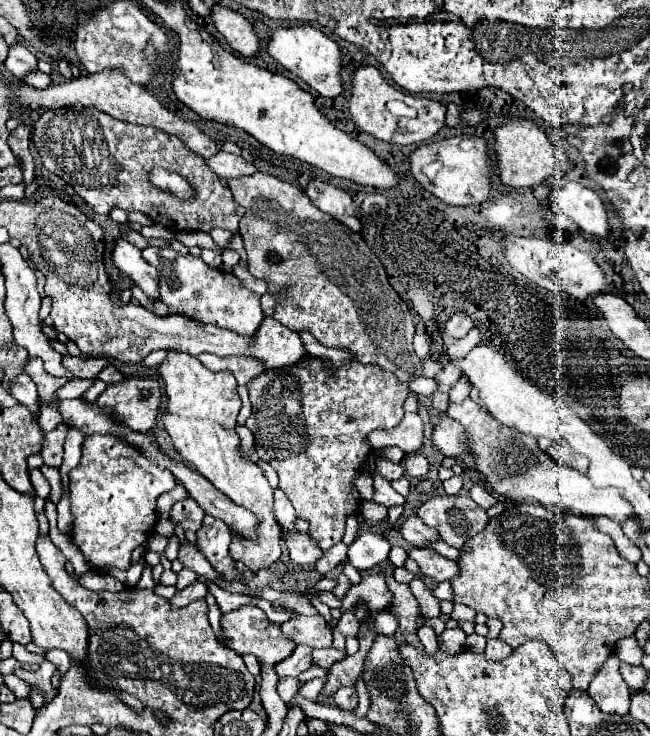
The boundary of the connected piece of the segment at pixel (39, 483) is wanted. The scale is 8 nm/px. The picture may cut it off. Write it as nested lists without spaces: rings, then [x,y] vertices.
[[[31,470],[31,484],[33,484],[33,488],[35,488],[35,494],[39,496],[39,498],[47,498],[49,496],[49,482],[47,482],[47,478],[41,474],[41,470]]]

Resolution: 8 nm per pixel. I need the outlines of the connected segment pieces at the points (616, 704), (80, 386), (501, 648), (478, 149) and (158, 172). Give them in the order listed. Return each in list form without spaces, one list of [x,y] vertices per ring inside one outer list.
[[[615,654],[609,656],[609,660],[601,666],[601,670],[591,680],[587,694],[597,702],[597,706],[603,712],[625,716],[629,714],[631,690],[621,678],[619,666],[621,666],[621,660]]]
[[[73,380],[73,382],[67,382],[65,386],[61,386],[57,390],[57,400],[65,400],[65,398],[81,398],[81,394],[93,384],[95,380]]]
[[[499,638],[487,640],[487,648],[485,648],[485,658],[487,658],[487,660],[497,662],[497,660],[507,658],[511,652],[513,652],[513,650],[511,650],[503,640],[499,640]]]
[[[453,136],[425,144],[409,154],[413,178],[433,196],[449,206],[481,204],[491,192],[491,160],[487,154],[487,142],[475,136]]]
[[[155,168],[149,174],[151,183],[165,192],[171,192],[182,200],[187,200],[193,196],[193,188],[181,175],[169,170]]]

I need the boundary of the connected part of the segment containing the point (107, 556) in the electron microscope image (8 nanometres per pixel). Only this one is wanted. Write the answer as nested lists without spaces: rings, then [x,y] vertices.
[[[85,436],[81,462],[69,472],[69,478],[71,512],[75,516],[73,542],[93,568],[115,566],[127,570],[133,550],[147,542],[149,530],[157,524],[155,504],[159,494],[169,492],[177,484],[173,474],[161,470],[115,436]]]

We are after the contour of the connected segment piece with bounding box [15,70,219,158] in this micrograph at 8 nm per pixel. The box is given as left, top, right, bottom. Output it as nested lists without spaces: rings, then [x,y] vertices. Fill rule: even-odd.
[[[103,70],[99,74],[91,74],[85,78],[73,78],[69,82],[61,82],[55,86],[49,86],[45,90],[37,90],[25,82],[17,82],[17,96],[15,96],[15,104],[25,106],[29,110],[37,110],[37,108],[45,108],[45,110],[55,110],[55,108],[65,108],[65,106],[93,106],[117,120],[129,122],[129,124],[139,124],[139,126],[153,126],[159,128],[163,132],[167,132],[169,136],[177,136],[191,152],[201,154],[203,158],[211,158],[213,154],[219,152],[217,144],[203,134],[197,126],[193,126],[191,122],[185,122],[177,116],[171,118],[171,112],[167,108],[163,108],[159,104],[157,98],[153,98],[143,86],[133,84],[123,72],[119,70]]]

